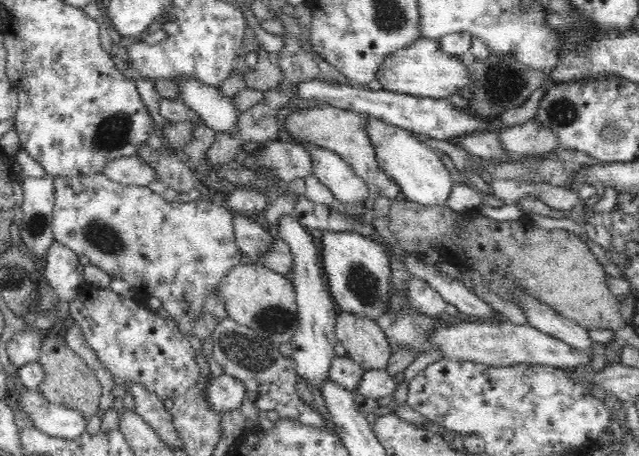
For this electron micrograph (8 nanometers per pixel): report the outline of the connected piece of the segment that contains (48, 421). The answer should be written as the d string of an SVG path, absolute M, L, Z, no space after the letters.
M26 389L18 396L16 412L27 415L39 432L73 440L86 432L89 423L75 409L47 402L37 389Z

